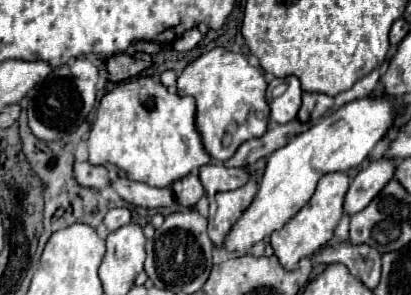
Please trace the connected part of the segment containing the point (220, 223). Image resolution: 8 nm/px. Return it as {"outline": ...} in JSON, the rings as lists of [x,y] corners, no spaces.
{"outline":[[[251,178],[245,186],[229,192],[217,192],[209,204],[209,238],[223,248],[223,238],[251,204],[257,192],[257,178]]]}

